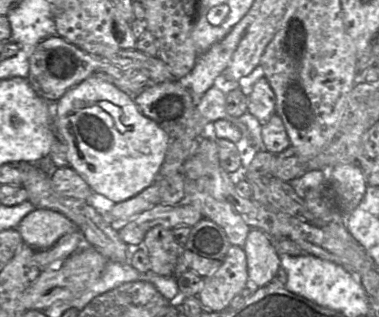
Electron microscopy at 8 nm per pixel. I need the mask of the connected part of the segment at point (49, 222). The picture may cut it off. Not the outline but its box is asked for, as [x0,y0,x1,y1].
[16,208,77,250]

